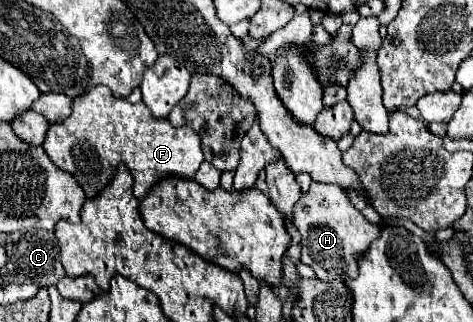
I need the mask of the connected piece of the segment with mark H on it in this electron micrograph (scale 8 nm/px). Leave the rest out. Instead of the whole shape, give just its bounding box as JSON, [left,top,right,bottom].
[293,182,379,280]

